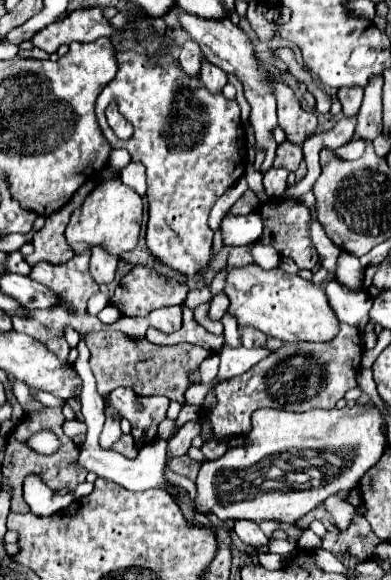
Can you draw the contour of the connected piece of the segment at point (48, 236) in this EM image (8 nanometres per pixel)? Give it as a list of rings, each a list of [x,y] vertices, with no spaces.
[[[86,181],[86,185],[82,185],[74,193],[74,197],[70,199],[70,203],[66,207],[62,207],[58,213],[52,213],[50,217],[46,217],[44,227],[32,237],[32,245],[36,251],[32,255],[24,255],[24,261],[28,265],[36,265],[40,261],[60,265],[74,257],[74,251],[70,249],[70,245],[64,237],[64,229],[70,221],[70,213],[74,209],[78,209],[78,205],[82,205],[82,201],[86,199],[86,195],[92,189],[94,189],[94,181]]]

